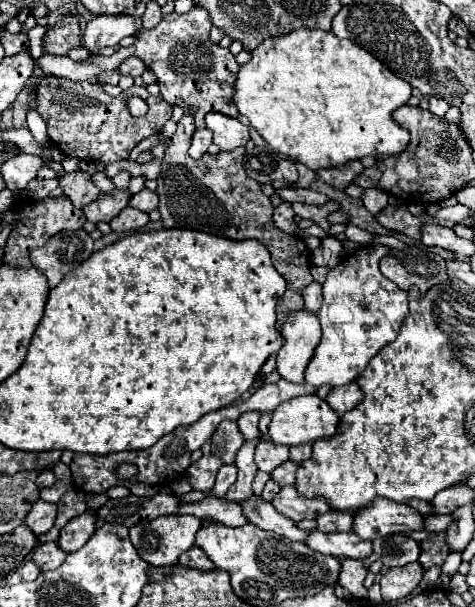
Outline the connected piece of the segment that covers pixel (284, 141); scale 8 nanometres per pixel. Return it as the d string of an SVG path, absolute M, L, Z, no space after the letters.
M298 28L284 36L266 38L252 52L252 58L240 66L234 90L232 100L238 112L250 120L258 134L274 150L308 166L310 170L342 166L348 160L360 160L364 156L398 154L410 140L408 130L402 130L402 126L392 120L392 112L408 102L412 86L392 74L380 60L358 44L334 38L334 34L326 30Z

